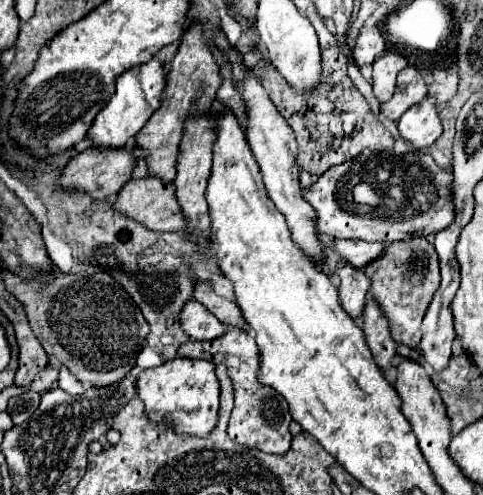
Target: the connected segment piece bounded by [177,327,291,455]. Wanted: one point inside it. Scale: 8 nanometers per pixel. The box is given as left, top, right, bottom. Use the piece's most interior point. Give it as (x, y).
(260, 419)

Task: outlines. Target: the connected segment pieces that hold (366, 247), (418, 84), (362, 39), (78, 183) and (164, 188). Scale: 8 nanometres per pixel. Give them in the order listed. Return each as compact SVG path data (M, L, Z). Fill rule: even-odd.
M365 149L353 161L345 161L333 169L327 169L311 189L303 191L303 197L319 215L319 233L333 237L331 247L335 247L349 265L363 269L369 265L369 261L381 257L385 243L405 241L415 235L427 237L447 229L453 223L453 197L449 197L451 183L453 175L441 169L427 153L413 151L407 155L395 155L391 151ZM363 181L381 197L377 205L355 203L353 189Z
M407 67L397 77L395 95L389 101L381 103L381 115L391 119L391 121L399 121L399 117L411 105L419 103L425 95L427 95L427 85L425 85L421 73L413 67Z
M363 27L355 41L355 49L353 49L355 65L357 67L371 65L375 61L375 57L385 49L387 49L387 43L377 27Z
M91 147L83 153L79 153L77 157L73 157L69 161L69 165L65 167L63 171L63 187L67 191L75 191L79 187L85 189L87 195L95 197L95 199L103 199L103 197L111 197L115 195L121 185L125 185L125 181L131 179L131 173L135 169L135 157L133 157L133 149L127 149L127 147Z
M157 177L149 179L131 179L119 193L115 201L115 209L125 213L127 217L143 223L151 231L183 231L187 227L187 217L179 207L175 197L175 185L165 185L165 181Z

